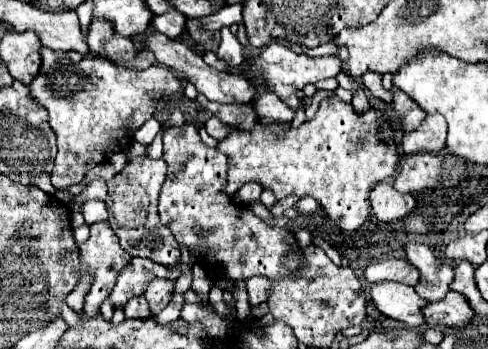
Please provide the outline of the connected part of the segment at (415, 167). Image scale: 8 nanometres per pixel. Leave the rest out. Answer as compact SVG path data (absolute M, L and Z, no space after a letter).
M410 154L402 166L398 176L394 178L394 188L402 194L422 192L436 186L440 178L440 158L436 154Z

